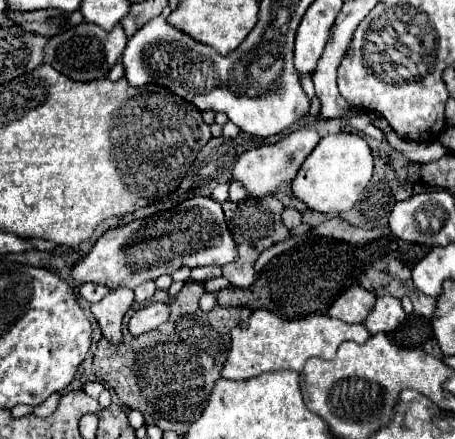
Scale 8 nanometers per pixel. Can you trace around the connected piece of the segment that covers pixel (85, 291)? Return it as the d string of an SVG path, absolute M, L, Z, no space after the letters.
M87 282L87 284L83 284L81 288L79 288L79 296L83 298L83 300L87 300L87 302L99 302L101 298L105 298L109 294L109 290L107 290L107 286L101 286L101 284L93 284L93 282Z

